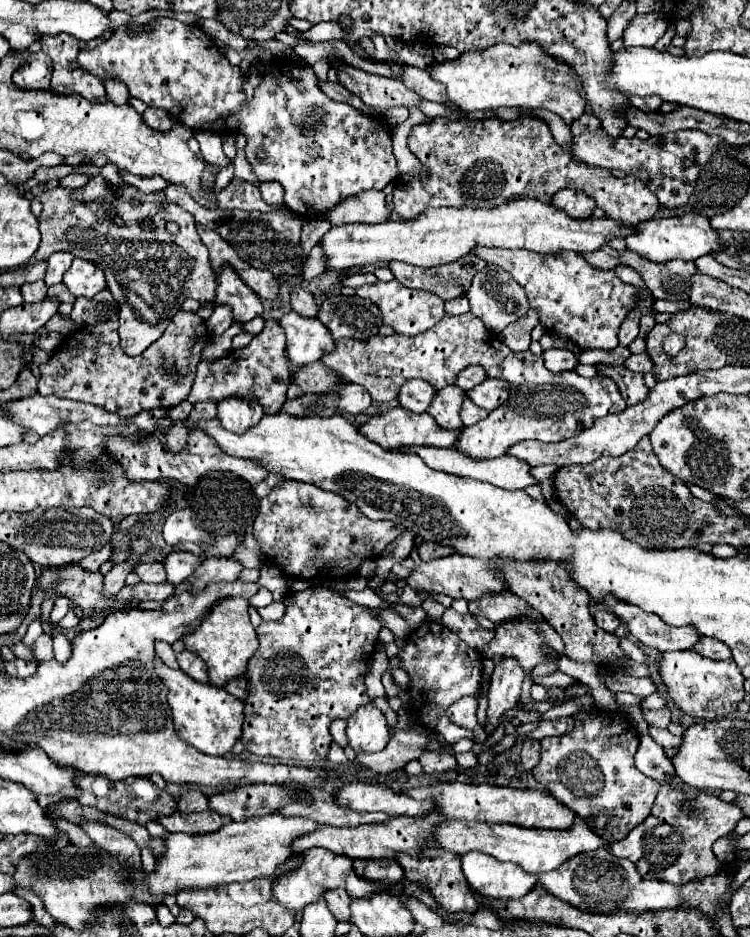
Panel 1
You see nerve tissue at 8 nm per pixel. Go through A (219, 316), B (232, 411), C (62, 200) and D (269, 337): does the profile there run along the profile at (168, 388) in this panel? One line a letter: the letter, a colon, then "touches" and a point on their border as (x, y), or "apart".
A: touches (207, 329)
B: apart
C: touches (148, 345)
D: touches (193, 380)

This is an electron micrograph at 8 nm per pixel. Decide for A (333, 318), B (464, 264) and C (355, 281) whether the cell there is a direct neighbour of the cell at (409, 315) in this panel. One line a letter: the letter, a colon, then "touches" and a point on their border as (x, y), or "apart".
A: touches (375, 305)
B: touches (419, 289)
C: touches (365, 284)

